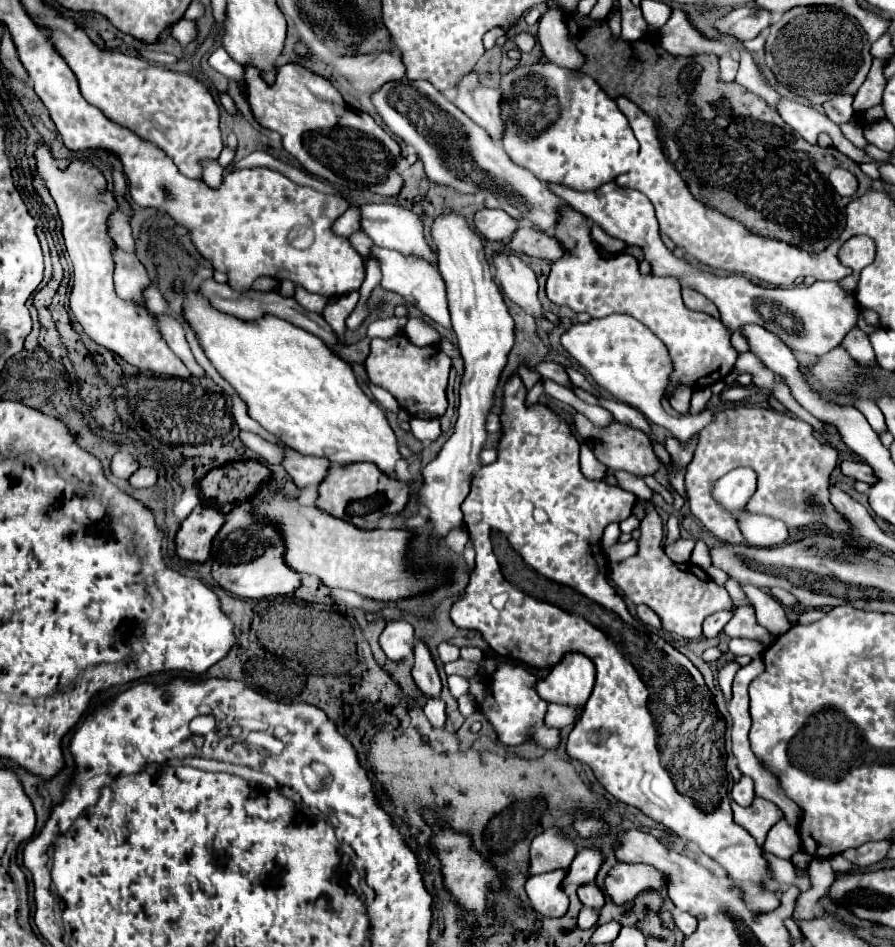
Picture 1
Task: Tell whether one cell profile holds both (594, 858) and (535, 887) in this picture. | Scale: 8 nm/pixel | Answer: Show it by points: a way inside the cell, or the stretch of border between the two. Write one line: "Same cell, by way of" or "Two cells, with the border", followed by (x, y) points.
Two cells, with the border (565, 891), (561, 888), (561, 884), (564, 880), (564, 877), (566, 876), (566, 871)

